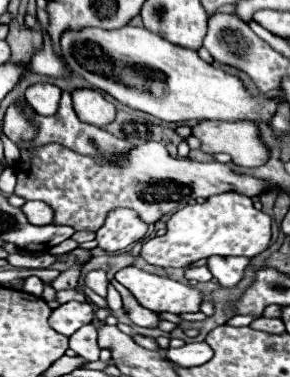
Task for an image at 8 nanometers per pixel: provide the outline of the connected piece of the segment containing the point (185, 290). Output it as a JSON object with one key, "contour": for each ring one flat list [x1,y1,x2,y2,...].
{"contour":[[125,267,117,271,115,279,127,287,137,301,159,313,159,311,169,311,169,313,185,313,185,311,199,311,201,303,201,291,187,283,173,281,169,277,159,277,145,273,137,267]]}

